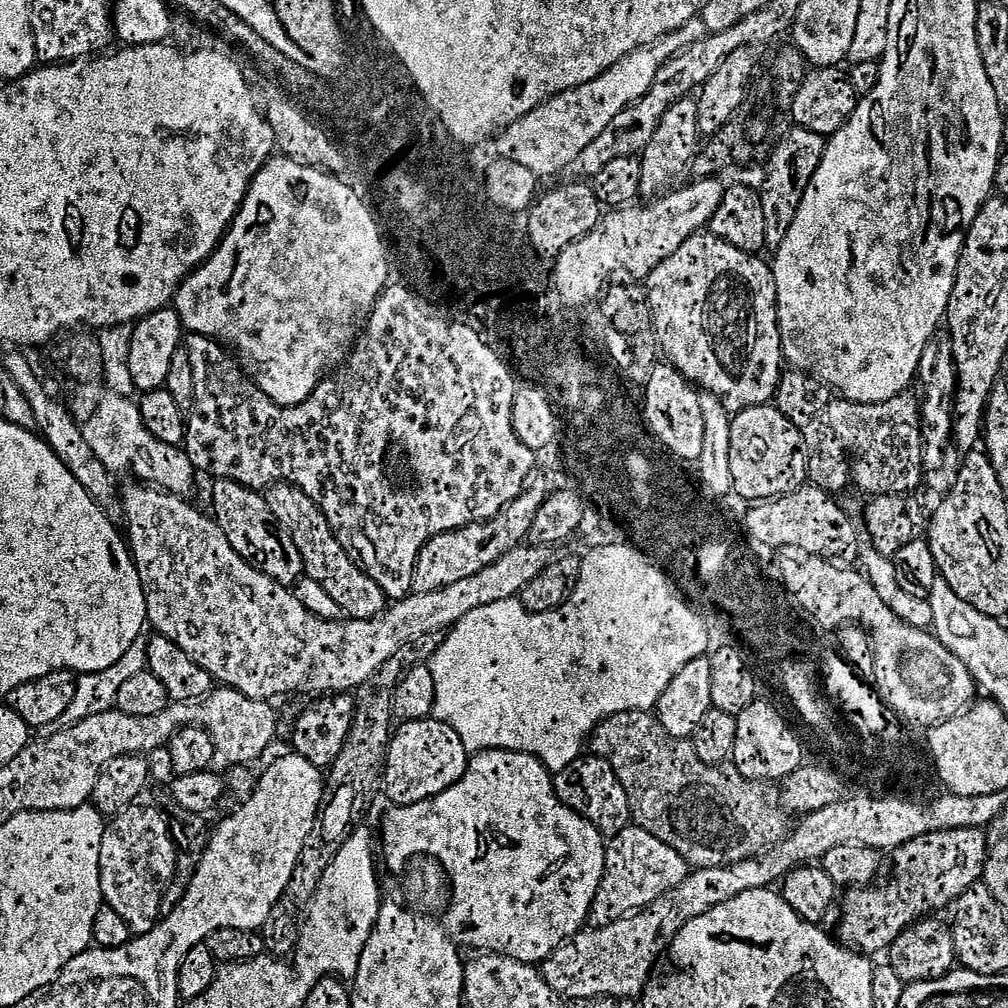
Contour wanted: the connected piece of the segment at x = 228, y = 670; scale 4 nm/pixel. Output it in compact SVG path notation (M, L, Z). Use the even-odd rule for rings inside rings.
M155 486L136 487L140 488L126 492L126 539L148 598L147 623L190 654L221 685L234 688L247 698L272 702L275 696L288 696L303 688L315 694L344 694L362 686L410 638L449 631L450 592L446 588L430 594L409 594L375 620L318 618L298 602L291 587L274 582L254 565L247 564L238 550L230 546L226 534L222 534L211 515L203 516L194 505L187 504L187 499Z

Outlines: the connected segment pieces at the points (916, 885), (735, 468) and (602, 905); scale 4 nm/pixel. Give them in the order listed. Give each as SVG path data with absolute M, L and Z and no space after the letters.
M955 828L931 832L922 838L914 838L914 842L906 842L901 848L891 853L892 881L885 888L877 886L863 886L849 888L843 893L840 908L840 925L837 926L835 935L839 943L861 954L882 953L888 950L893 942L909 925L925 919L929 914L939 913L939 908L955 905L956 899L970 886L981 883L984 867L988 861L990 851L989 833L982 828Z
M775 403L735 413L729 428L730 478L735 495L740 495L747 502L763 502L777 500L796 488L805 487L810 453L804 447L804 436Z
M630 826L607 841L604 849L604 873L590 906L588 924L594 928L610 926L615 920L631 915L634 910L645 909L655 899L673 890L690 873L682 854L666 842L654 838L645 828Z

